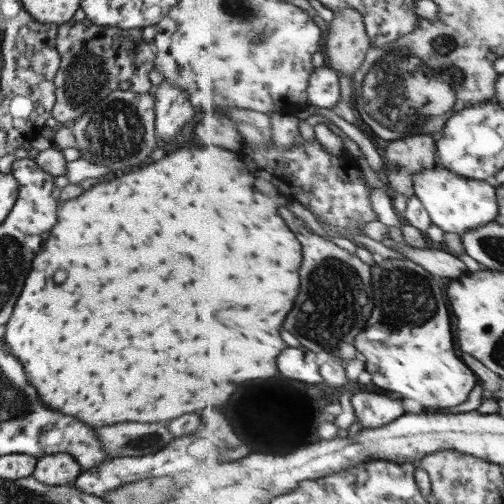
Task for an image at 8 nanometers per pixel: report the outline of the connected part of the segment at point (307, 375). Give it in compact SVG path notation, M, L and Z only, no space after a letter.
M287 348L277 358L277 364L285 378L301 380L301 382L309 382L309 384L325 384L317 363L316 352Z

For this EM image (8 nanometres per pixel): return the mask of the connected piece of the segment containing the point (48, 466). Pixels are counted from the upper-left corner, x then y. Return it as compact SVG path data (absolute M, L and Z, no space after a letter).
M51 453L36 458L30 475L41 484L61 486L71 484L80 471L79 463L69 453Z

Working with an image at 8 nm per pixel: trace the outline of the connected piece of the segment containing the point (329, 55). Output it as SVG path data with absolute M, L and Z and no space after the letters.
M351 7L335 11L325 46L327 66L351 77L360 70L371 47L364 14Z

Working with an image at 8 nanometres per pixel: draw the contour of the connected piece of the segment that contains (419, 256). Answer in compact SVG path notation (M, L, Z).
M388 235L382 241L385 246L393 246L400 248L400 253L408 260L423 266L427 272L432 272L433 275L439 278L445 277L449 280L457 279L460 276L471 274L472 271L457 255L451 253L443 246L430 248L415 248L409 246L406 242L403 244L389 239Z

